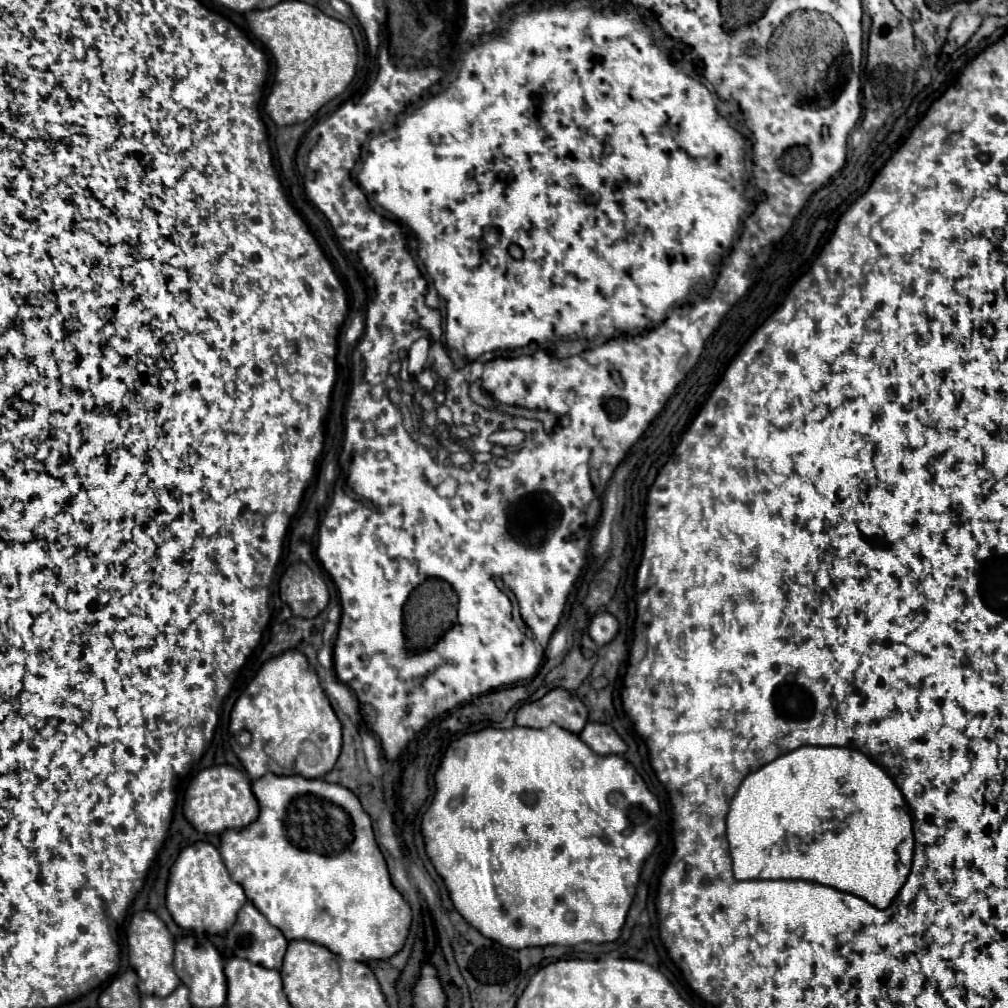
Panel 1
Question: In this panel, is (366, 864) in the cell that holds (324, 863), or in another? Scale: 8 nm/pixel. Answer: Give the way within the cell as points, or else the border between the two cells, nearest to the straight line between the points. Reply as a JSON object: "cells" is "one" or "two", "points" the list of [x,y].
{"cells":"one","points":[[346,861]]}

